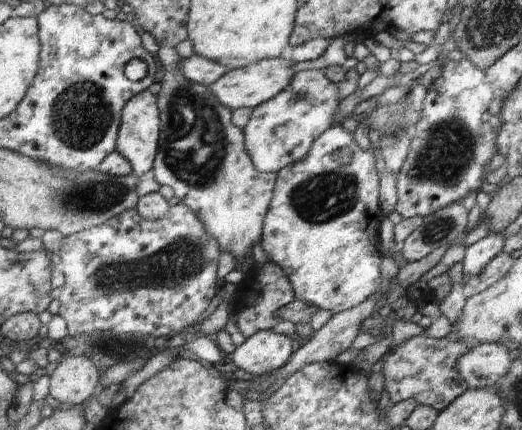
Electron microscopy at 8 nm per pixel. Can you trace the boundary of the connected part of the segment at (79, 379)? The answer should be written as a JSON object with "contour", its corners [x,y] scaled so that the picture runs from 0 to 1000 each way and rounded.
{"contour":[[[123,823],[96,877],[96,916],[115,937],[153,944],[184,919],[195,874],[174,835]]]}

